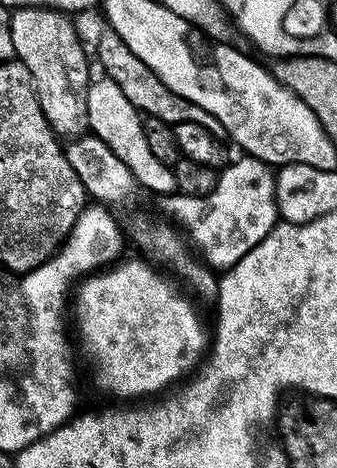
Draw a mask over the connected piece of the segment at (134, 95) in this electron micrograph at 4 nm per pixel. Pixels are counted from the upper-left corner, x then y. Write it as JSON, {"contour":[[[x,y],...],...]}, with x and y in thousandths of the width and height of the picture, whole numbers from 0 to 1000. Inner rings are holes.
{"contour":[[[312,71],[285,98],[285,115],[297,122],[297,141],[309,147],[300,152],[318,167],[338,171],[338,179],[350,179],[350,188],[362,188],[374,214],[386,214],[386,222],[398,222],[398,231],[412,235],[418,246],[490,265],[528,261],[599,265],[599,274],[611,274],[626,286],[644,291],[665,286],[659,265],[647,265],[647,256],[635,256],[635,248],[623,248],[623,239],[588,231],[588,222],[576,222],[516,197],[504,197],[504,188],[493,188],[493,179],[481,179],[481,171],[469,171],[469,162],[457,162],[457,154],[445,154],[445,145],[433,145],[433,137],[421,137],[421,128],[409,128],[409,120],[398,120],[398,111],[386,111],[386,103],[344,71]]]}

